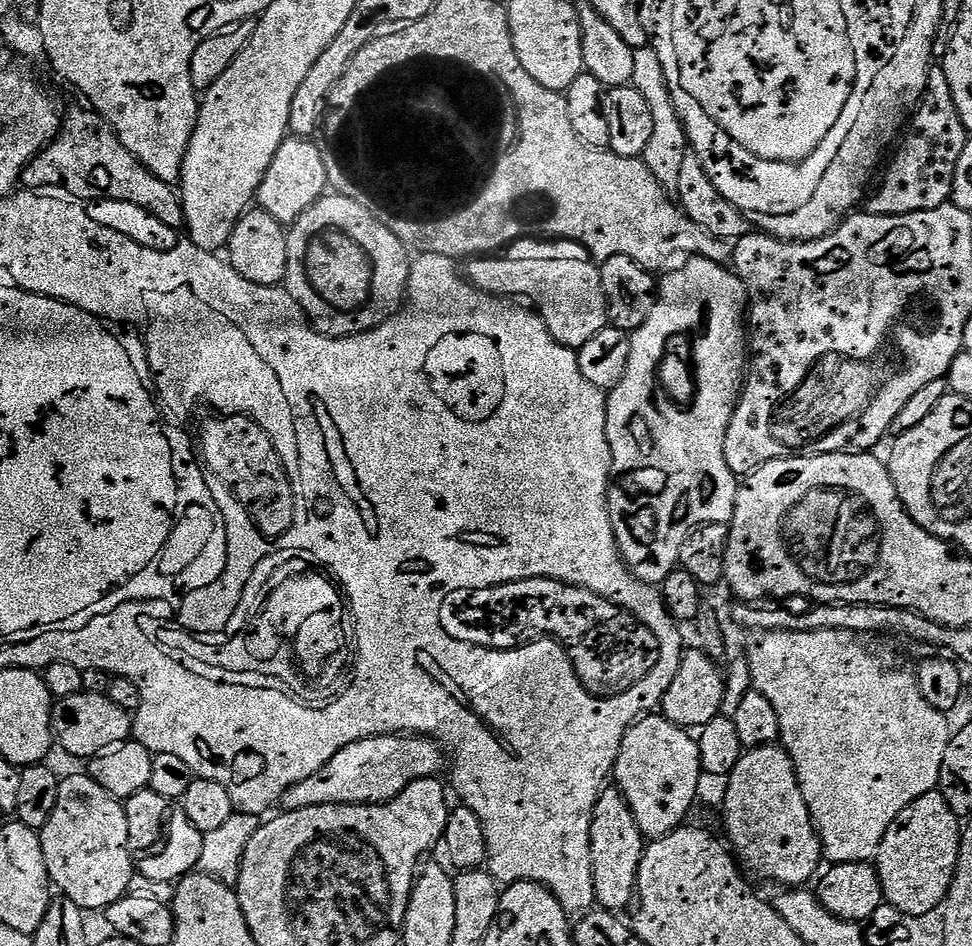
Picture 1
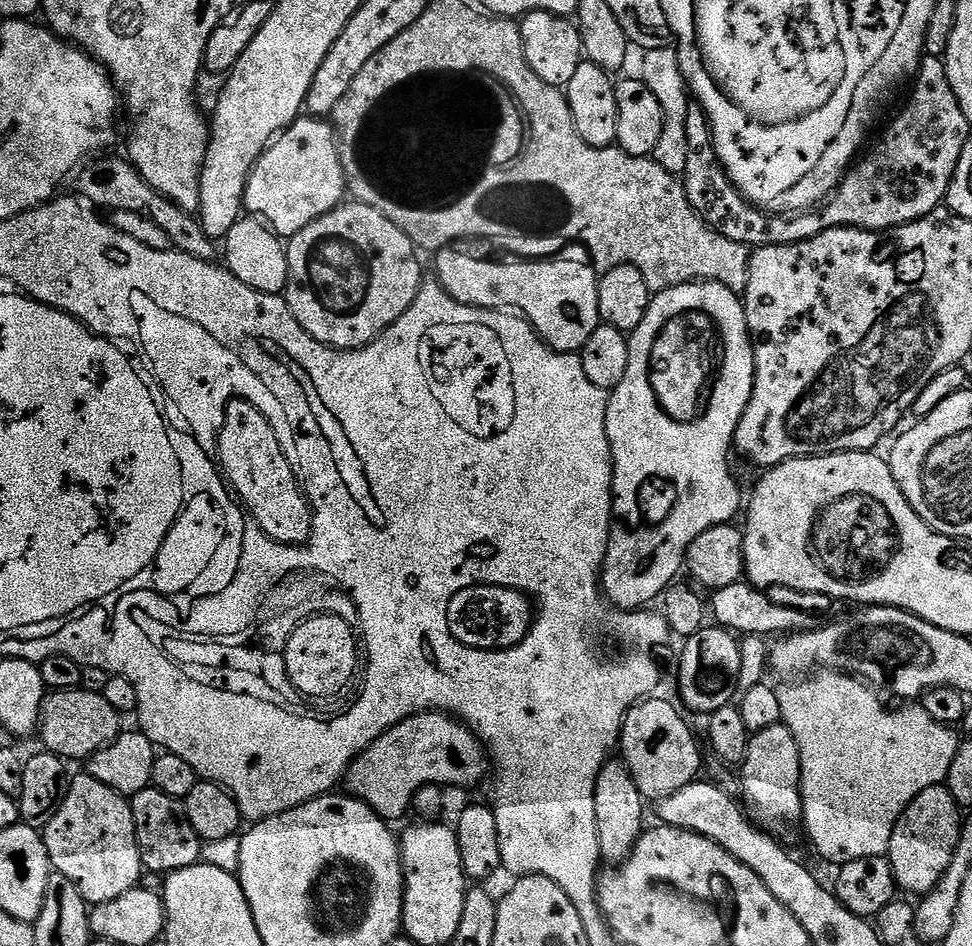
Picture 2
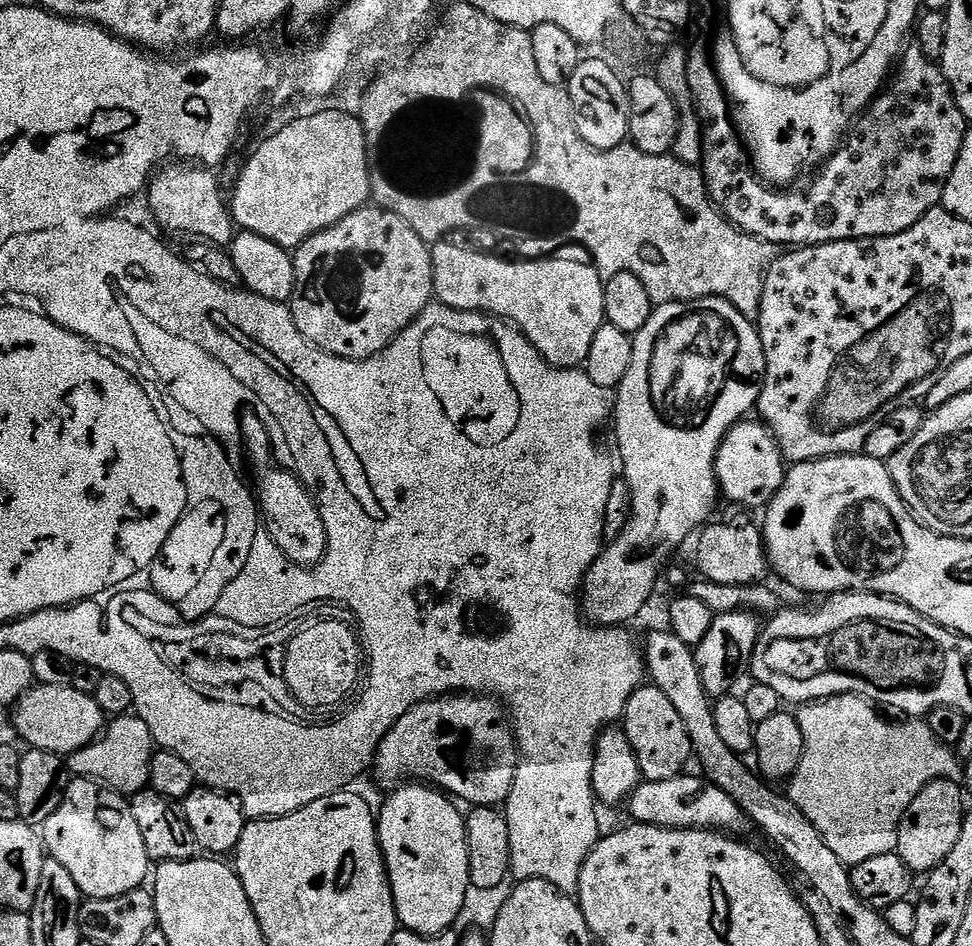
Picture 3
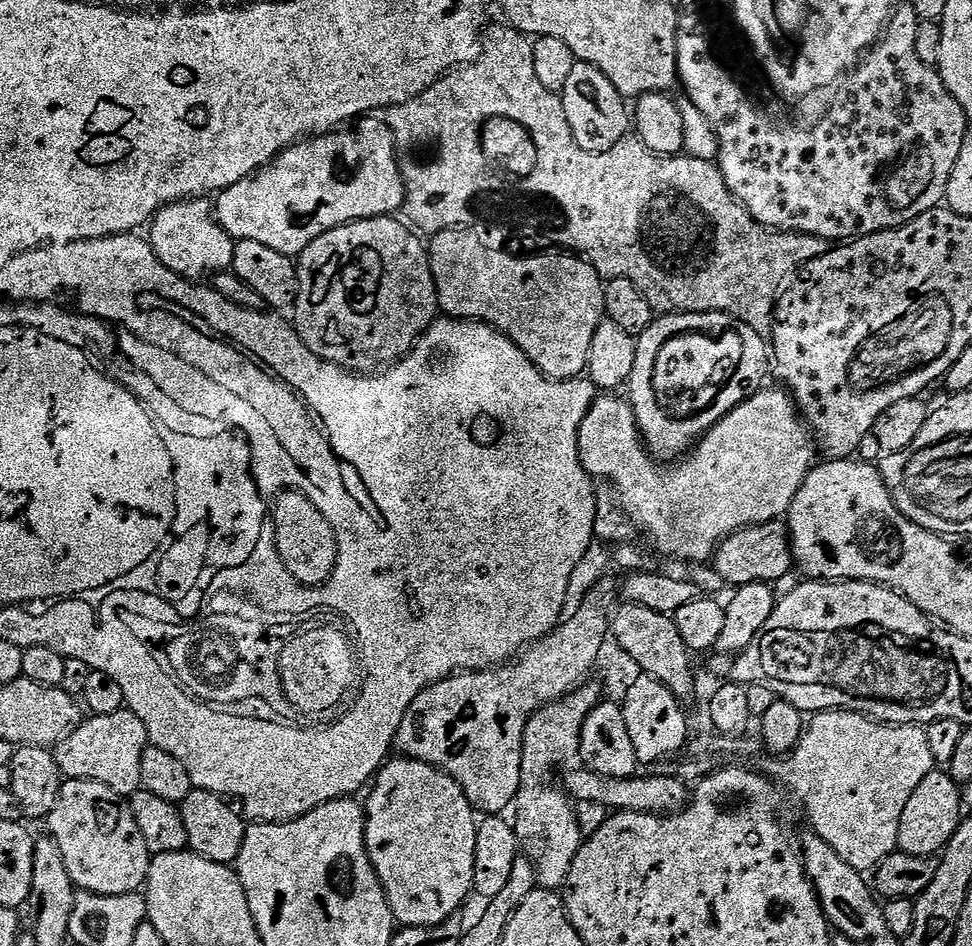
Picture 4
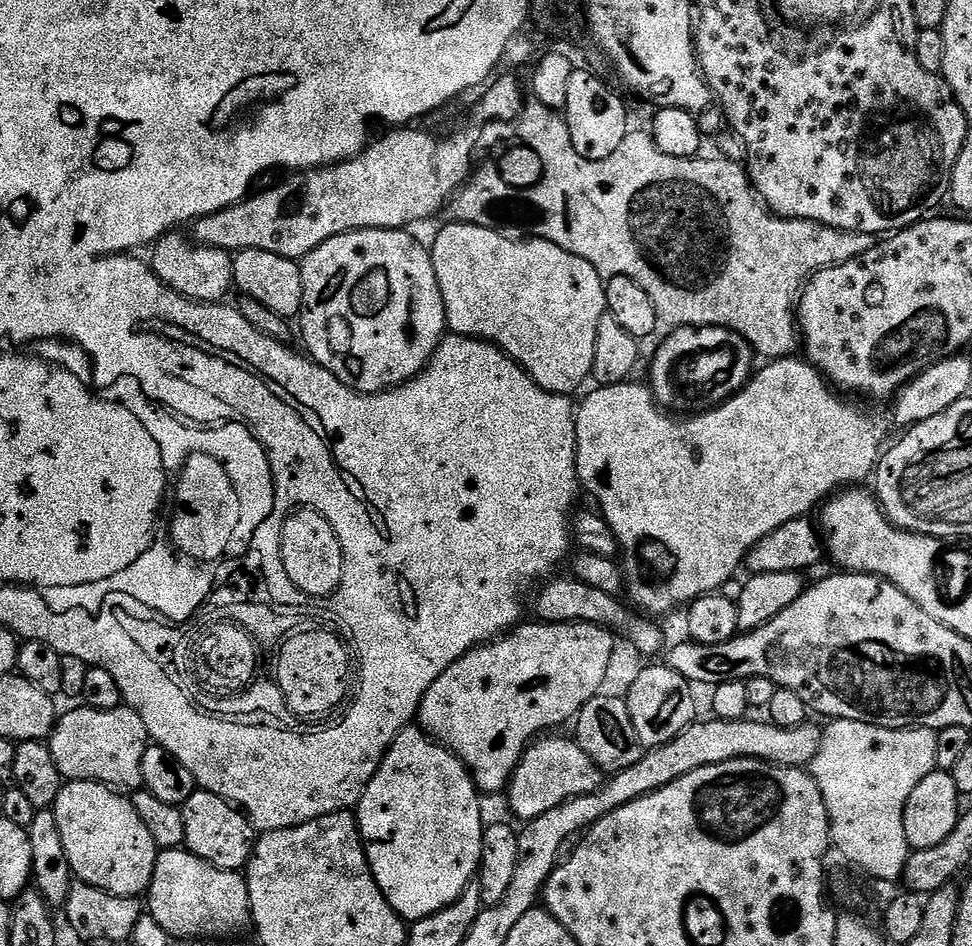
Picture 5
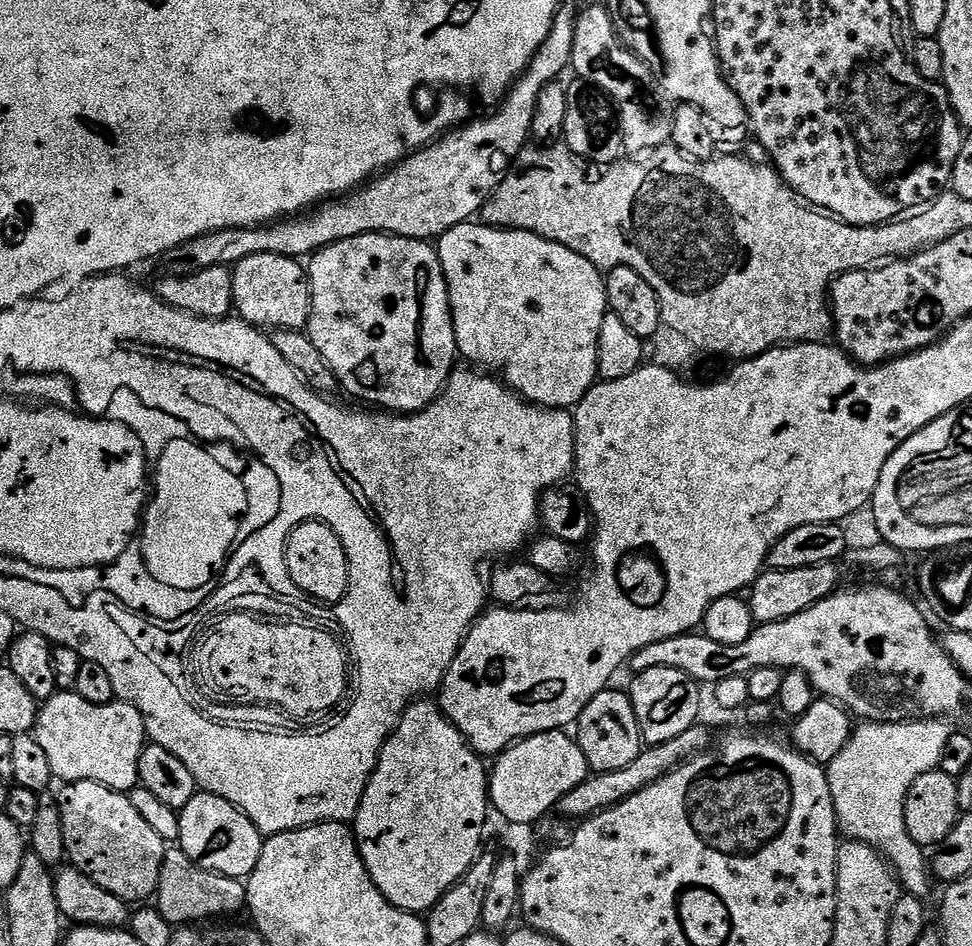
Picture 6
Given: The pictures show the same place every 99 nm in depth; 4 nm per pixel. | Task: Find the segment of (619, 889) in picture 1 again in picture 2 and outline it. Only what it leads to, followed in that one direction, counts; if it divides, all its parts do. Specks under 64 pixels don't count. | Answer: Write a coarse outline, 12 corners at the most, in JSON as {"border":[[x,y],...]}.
{"border":[[623,759],[598,774],[600,859],[619,865],[646,828],[644,795]]}

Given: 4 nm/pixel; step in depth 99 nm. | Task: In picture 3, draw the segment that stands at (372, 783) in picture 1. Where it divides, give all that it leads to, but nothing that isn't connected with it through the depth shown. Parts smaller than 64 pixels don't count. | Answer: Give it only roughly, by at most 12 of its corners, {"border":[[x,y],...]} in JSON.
{"border":[[483,694],[423,700],[374,761],[388,786],[427,782],[496,808],[518,749]]}

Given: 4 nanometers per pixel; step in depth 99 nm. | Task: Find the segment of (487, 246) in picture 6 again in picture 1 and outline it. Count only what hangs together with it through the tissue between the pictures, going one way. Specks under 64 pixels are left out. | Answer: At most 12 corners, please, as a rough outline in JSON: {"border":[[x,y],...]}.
{"border":[[585,260],[467,261],[492,296],[523,298],[579,350],[609,327],[600,269]]}

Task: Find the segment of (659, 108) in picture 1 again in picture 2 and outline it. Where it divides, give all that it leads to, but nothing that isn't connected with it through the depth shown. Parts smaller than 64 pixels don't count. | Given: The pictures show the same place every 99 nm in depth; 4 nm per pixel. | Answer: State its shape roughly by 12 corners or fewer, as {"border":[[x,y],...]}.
{"border":[[675,47],[643,53],[639,79],[664,115],[651,159],[686,170],[688,84]]}

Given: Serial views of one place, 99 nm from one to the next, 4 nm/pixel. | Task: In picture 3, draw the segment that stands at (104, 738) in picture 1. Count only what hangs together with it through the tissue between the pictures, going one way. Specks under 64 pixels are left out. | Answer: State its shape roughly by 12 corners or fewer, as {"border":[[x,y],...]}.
{"border":[[36,684],[12,724],[29,749],[65,758],[106,727],[96,697]]}

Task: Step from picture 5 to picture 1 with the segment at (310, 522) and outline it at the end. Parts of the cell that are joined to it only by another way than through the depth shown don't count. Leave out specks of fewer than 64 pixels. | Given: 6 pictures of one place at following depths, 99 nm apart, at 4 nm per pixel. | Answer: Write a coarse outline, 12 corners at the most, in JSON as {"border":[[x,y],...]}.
{"border":[[212,418],[202,464],[268,539],[292,529],[294,490],[248,418]]}

